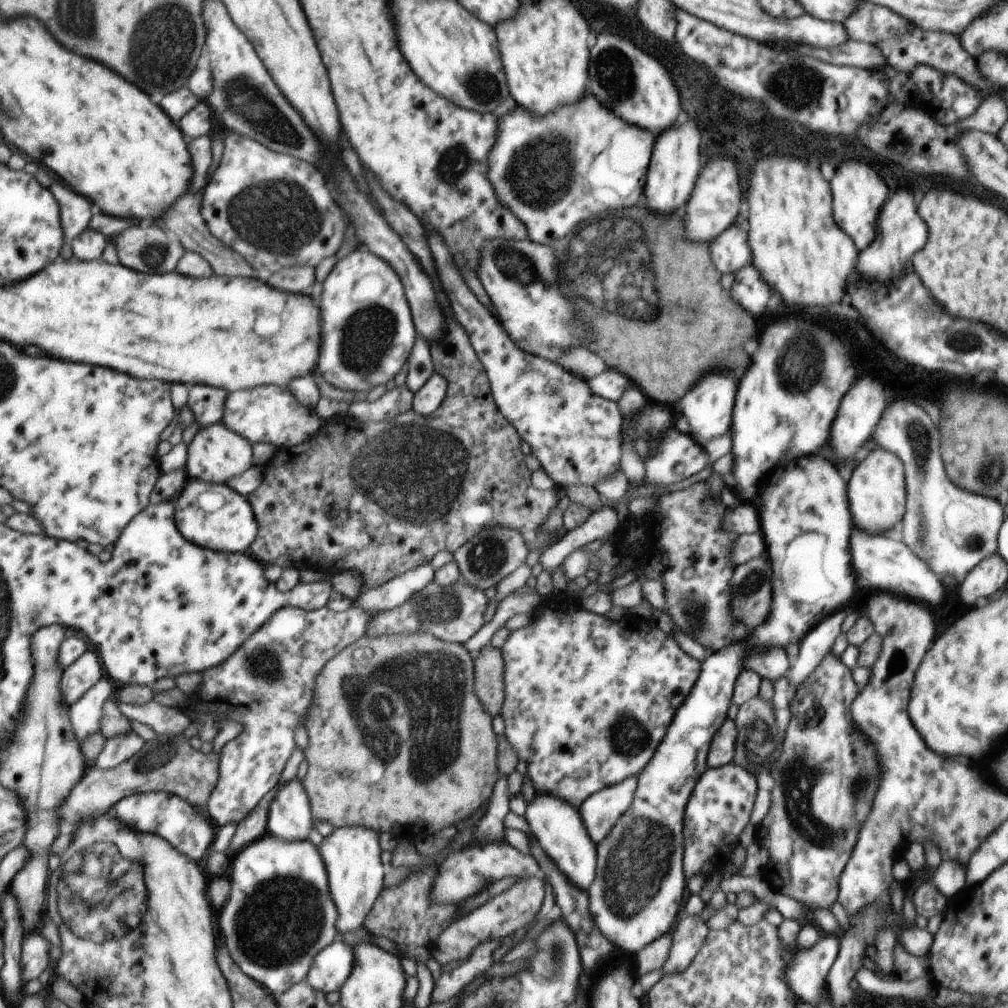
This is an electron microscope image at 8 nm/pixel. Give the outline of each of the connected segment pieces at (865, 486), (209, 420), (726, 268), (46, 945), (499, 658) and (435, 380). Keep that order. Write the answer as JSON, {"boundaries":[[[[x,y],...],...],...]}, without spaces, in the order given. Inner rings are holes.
{"boundaries":[[[[883,448],[869,452],[861,460],[861,466],[855,466],[853,476],[847,482],[847,498],[857,528],[871,534],[883,534],[893,524],[897,524],[903,514],[903,504],[907,502],[907,487],[904,484],[904,472],[901,472],[900,458]]],[[[194,385],[189,390],[187,404],[193,409],[201,428],[223,422],[229,392],[211,388],[211,386]]],[[[740,220],[731,223],[710,240],[709,252],[712,253],[713,264],[721,272],[734,273],[751,258],[747,246],[746,228]]],[[[39,932],[27,935],[22,944],[22,965],[24,972],[24,984],[33,978],[39,978],[45,968],[49,966],[51,956],[51,942],[45,936],[39,936]]],[[[487,644],[474,659],[474,692],[491,716],[504,704],[504,659],[501,648]]],[[[437,372],[432,375],[412,393],[412,409],[425,416],[431,414],[443,400],[446,393],[446,380]]]]}

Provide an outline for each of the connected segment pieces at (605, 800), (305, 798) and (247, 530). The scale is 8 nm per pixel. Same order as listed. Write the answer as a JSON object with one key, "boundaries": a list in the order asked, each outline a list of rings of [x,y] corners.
{"boundaries":[[[[628,776],[620,783],[593,792],[578,806],[586,831],[595,844],[611,830],[615,820],[629,808],[636,787],[636,776]]],[[[303,780],[285,783],[270,804],[268,832],[290,841],[305,840],[314,826],[312,802]]],[[[193,480],[176,499],[176,523],[179,530],[195,544],[221,552],[250,552],[260,534],[260,524],[248,497],[227,483],[211,484]]]]}

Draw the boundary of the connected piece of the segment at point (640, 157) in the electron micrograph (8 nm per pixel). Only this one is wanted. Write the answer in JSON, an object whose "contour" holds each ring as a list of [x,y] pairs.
{"contour":[[[585,94],[575,104],[555,107],[549,114],[538,115],[519,105],[496,117],[497,144],[489,152],[489,182],[497,192],[498,203],[525,225],[526,238],[550,245],[569,234],[579,222],[611,209],[627,209],[641,202],[651,164],[654,134],[639,125],[623,122],[611,107],[603,106],[593,94]]]}

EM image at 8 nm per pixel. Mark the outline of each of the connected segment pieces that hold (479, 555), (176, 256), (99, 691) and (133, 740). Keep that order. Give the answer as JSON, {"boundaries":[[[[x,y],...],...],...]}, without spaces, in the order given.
{"boundaries":[[[[503,525],[488,526],[487,530],[475,534],[452,552],[452,559],[458,566],[460,576],[466,583],[481,590],[497,584],[501,578],[511,574],[519,564],[523,564],[525,556],[527,548],[523,544],[521,533]]],[[[155,218],[143,220],[141,224],[131,226],[125,232],[121,232],[117,236],[117,250],[119,250],[121,264],[125,264],[127,268],[133,268],[133,270],[139,270],[139,272],[149,272],[149,274],[173,272],[177,268],[179,260],[185,256],[183,244],[177,240],[171,240],[169,234],[157,224]]],[[[105,675],[95,683],[80,699],[73,704],[73,726],[77,728],[77,736],[81,736],[80,743],[99,732],[101,719],[107,698],[113,694],[113,686],[109,682],[109,676]]],[[[132,730],[115,735],[105,742],[103,750],[93,764],[100,769],[114,769],[139,754],[147,744]]]]}

